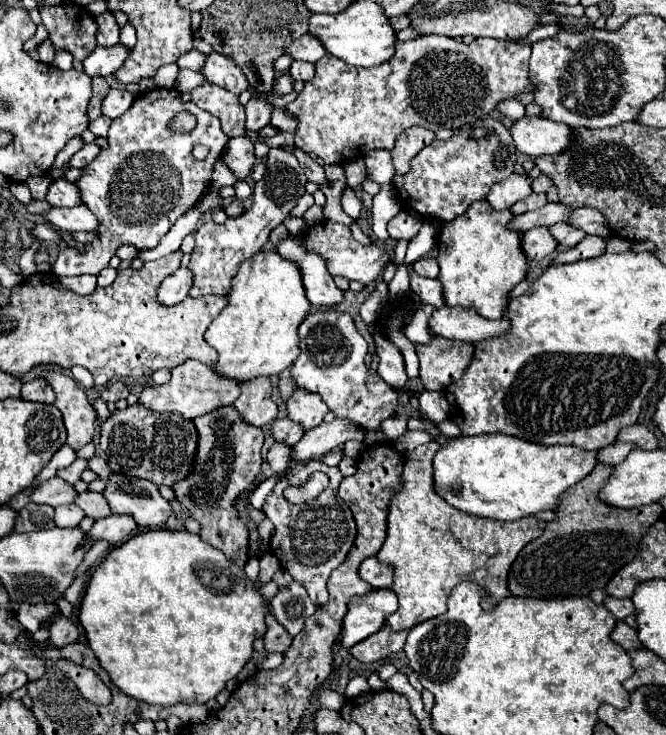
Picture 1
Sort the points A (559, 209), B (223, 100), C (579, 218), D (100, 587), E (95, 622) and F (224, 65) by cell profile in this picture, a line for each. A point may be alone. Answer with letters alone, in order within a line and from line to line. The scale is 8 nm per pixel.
A
B
C
D E
F

